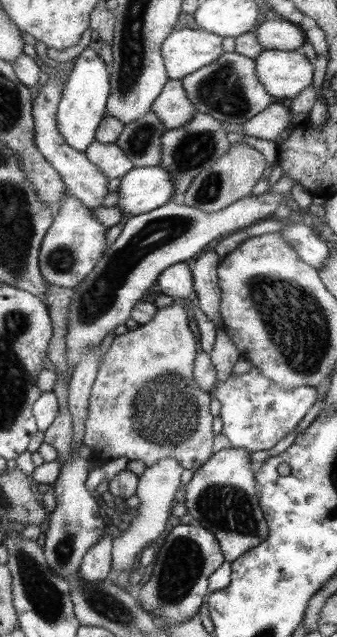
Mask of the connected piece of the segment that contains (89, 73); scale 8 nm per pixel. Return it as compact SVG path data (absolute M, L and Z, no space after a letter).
M88 47L76 58L74 68L62 91L62 100L56 116L58 131L72 149L85 152L95 141L98 126L107 114L105 107L109 95L110 80L107 65L94 50Z

